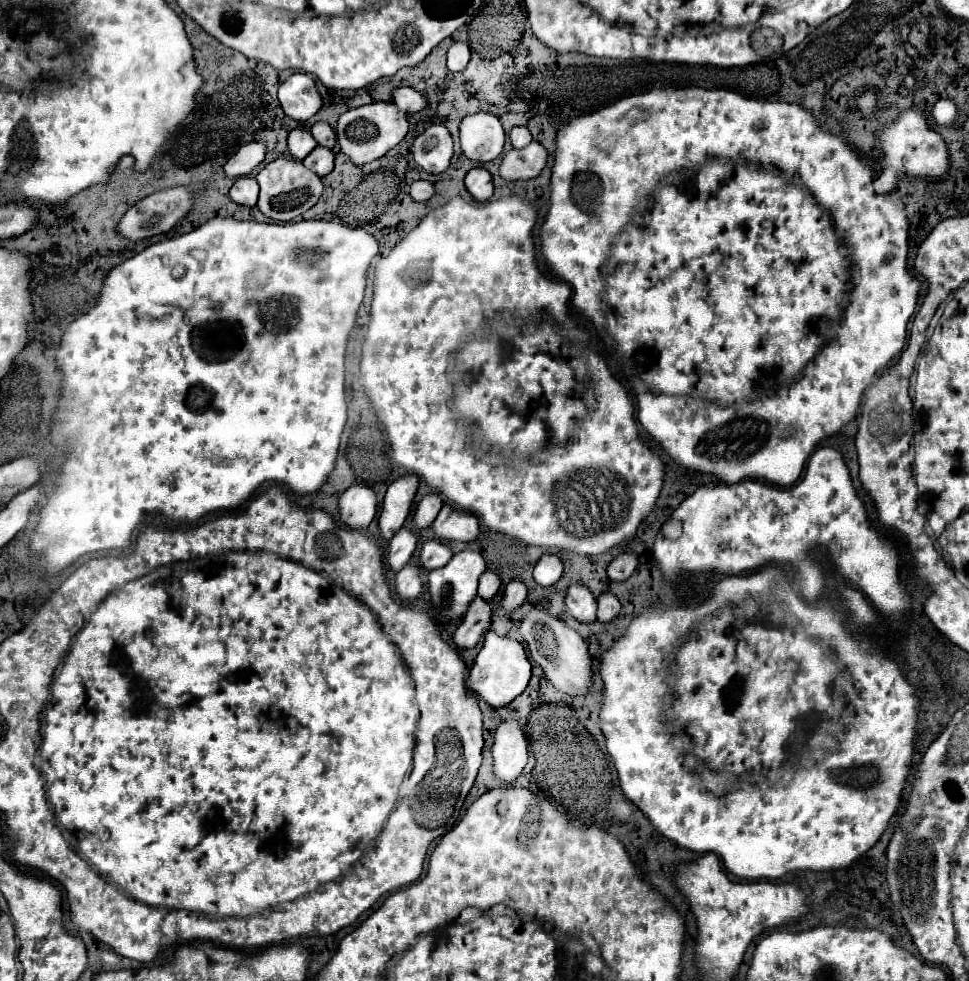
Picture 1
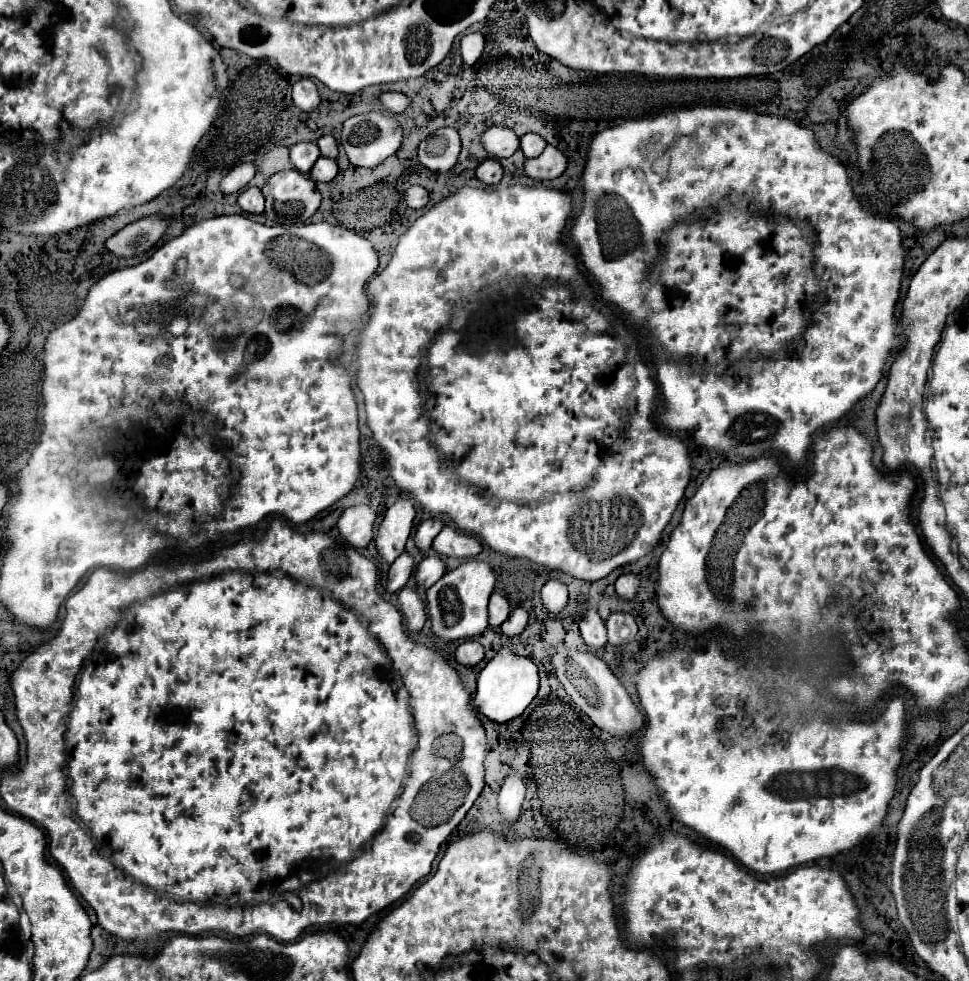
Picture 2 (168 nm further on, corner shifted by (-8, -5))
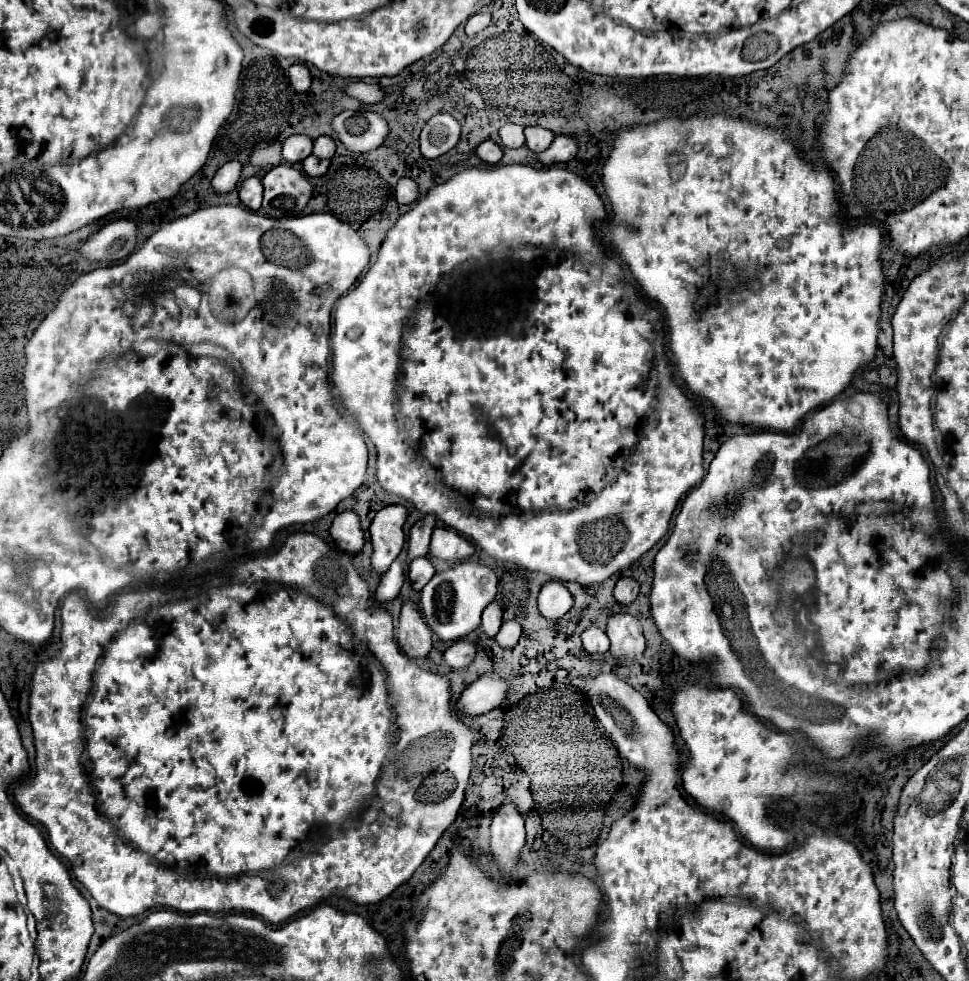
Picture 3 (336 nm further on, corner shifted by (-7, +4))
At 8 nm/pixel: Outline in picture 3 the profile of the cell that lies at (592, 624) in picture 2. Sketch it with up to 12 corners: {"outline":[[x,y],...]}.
{"outline":[[598,627],[582,633],[586,653],[606,653],[608,639]]}

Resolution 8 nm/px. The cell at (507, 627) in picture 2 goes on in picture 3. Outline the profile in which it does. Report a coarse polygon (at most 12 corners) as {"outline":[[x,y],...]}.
{"outline":[[516,619],[502,623],[494,639],[502,649],[516,647],[522,635]]}

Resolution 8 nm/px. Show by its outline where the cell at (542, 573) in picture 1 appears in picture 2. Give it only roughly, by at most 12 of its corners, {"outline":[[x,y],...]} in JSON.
{"outline":[[557,578],[541,588],[543,606],[551,614],[567,604],[567,586]]}

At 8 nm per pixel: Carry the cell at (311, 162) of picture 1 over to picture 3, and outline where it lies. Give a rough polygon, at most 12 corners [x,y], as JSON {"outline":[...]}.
{"outline":[[314,155],[302,161],[308,177],[322,177],[330,167],[328,159]]}

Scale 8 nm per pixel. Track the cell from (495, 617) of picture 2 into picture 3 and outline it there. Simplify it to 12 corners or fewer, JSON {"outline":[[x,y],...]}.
{"outline":[[498,603],[482,613],[480,629],[494,637],[502,625],[502,609]]}

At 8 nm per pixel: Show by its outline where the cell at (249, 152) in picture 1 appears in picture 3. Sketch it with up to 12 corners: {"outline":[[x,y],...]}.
{"outline":[[228,161],[212,177],[216,193],[230,193],[242,165]]}

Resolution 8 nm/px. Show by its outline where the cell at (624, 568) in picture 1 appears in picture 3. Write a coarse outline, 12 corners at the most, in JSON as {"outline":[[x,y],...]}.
{"outline":[[630,577],[618,579],[614,599],[630,605],[640,593],[640,585]]}

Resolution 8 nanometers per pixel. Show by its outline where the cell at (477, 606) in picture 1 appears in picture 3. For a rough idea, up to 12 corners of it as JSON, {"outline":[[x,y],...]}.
{"outline":[[460,639],[444,651],[450,669],[466,669],[476,647]]}

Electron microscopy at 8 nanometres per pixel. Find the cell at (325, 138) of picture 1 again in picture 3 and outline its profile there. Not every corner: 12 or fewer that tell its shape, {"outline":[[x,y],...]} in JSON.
{"outline":[[324,135],[314,141],[314,157],[332,159],[334,139]]}

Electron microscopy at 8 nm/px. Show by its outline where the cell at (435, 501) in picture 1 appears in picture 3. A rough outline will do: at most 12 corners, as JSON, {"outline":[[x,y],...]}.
{"outline":[[426,515],[410,529],[408,559],[428,555],[436,519]]}

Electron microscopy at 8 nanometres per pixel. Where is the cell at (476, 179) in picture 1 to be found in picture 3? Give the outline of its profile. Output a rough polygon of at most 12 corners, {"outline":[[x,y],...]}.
{"outline":[[494,141],[476,147],[482,161],[496,165],[502,159],[502,149]]}

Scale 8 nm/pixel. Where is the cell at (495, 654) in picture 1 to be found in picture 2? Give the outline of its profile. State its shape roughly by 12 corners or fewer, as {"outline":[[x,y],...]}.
{"outline":[[503,646],[481,670],[473,704],[501,724],[539,690],[531,658]]}

